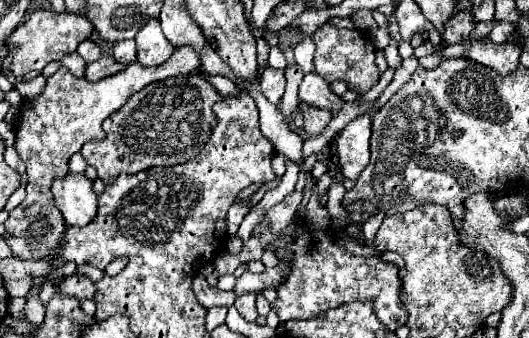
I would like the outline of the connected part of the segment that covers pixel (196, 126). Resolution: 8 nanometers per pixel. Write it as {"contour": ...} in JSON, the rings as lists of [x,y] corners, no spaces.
{"contour":[[[199,74],[177,76],[153,82],[135,92],[115,114],[103,122],[105,140],[87,142],[81,148],[87,164],[95,166],[97,176],[111,184],[119,172],[137,174],[153,166],[175,166],[195,158],[203,144],[209,140],[211,130],[217,124],[213,104],[221,100],[221,94]]]}

